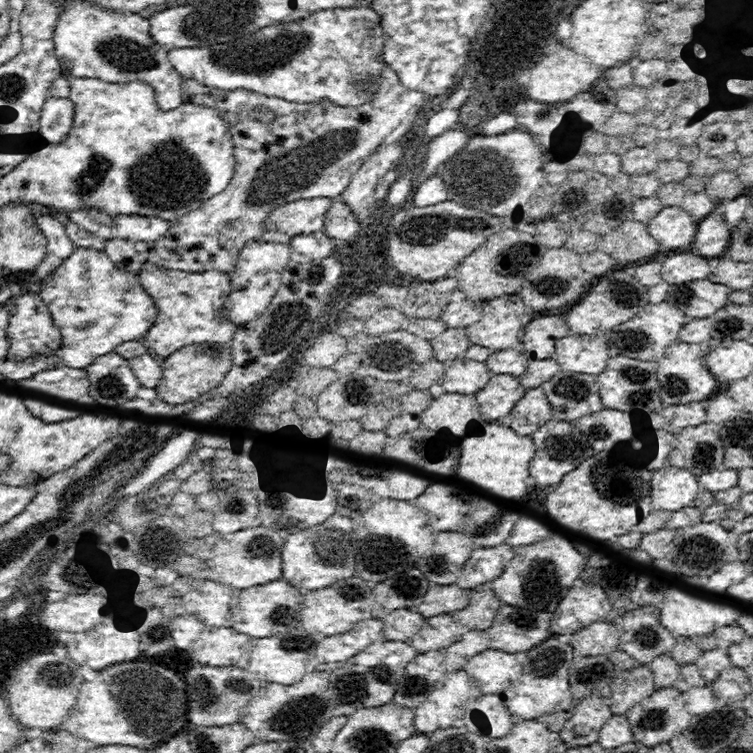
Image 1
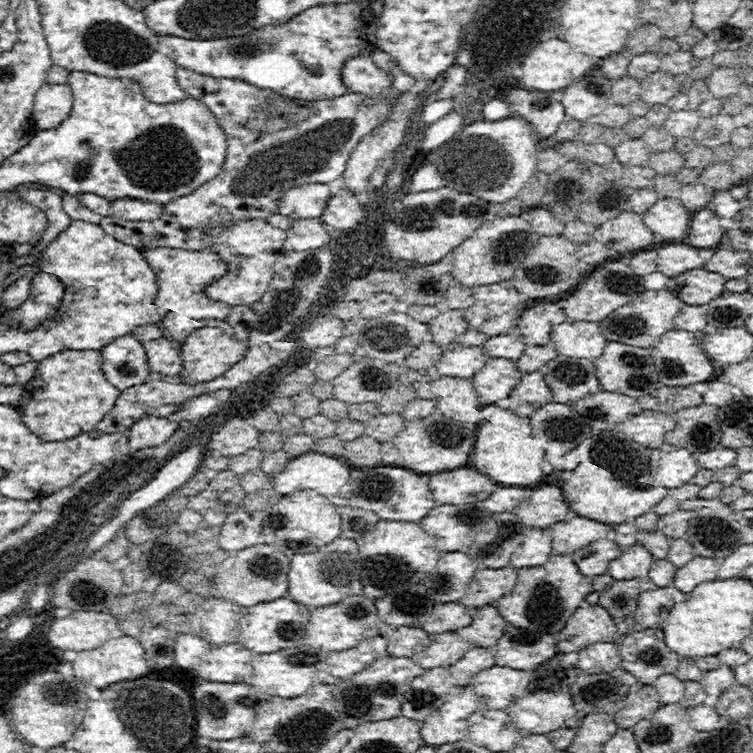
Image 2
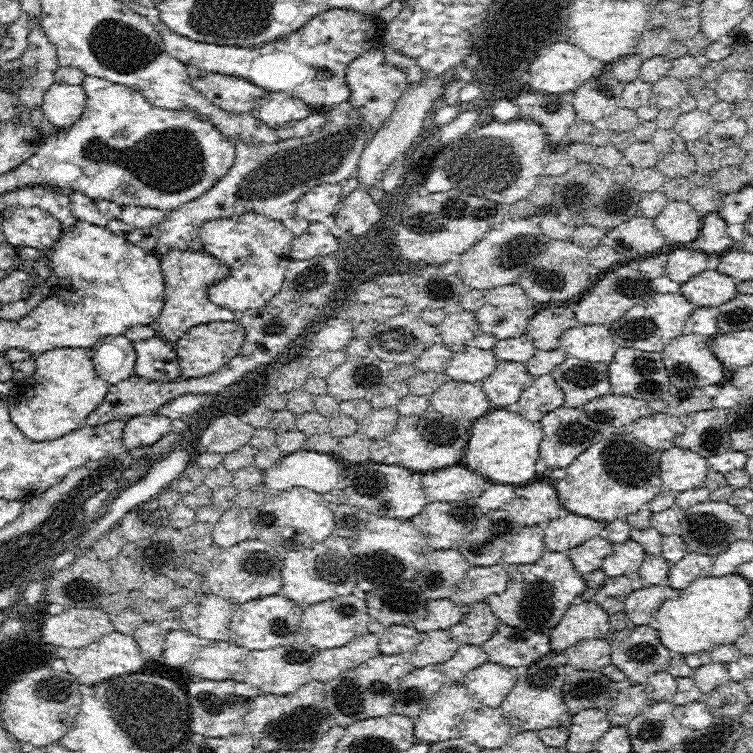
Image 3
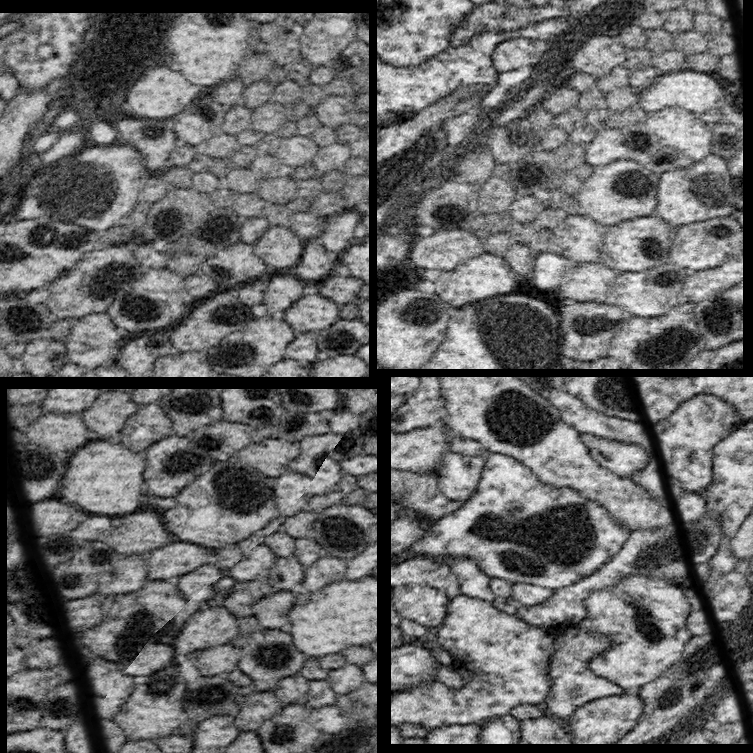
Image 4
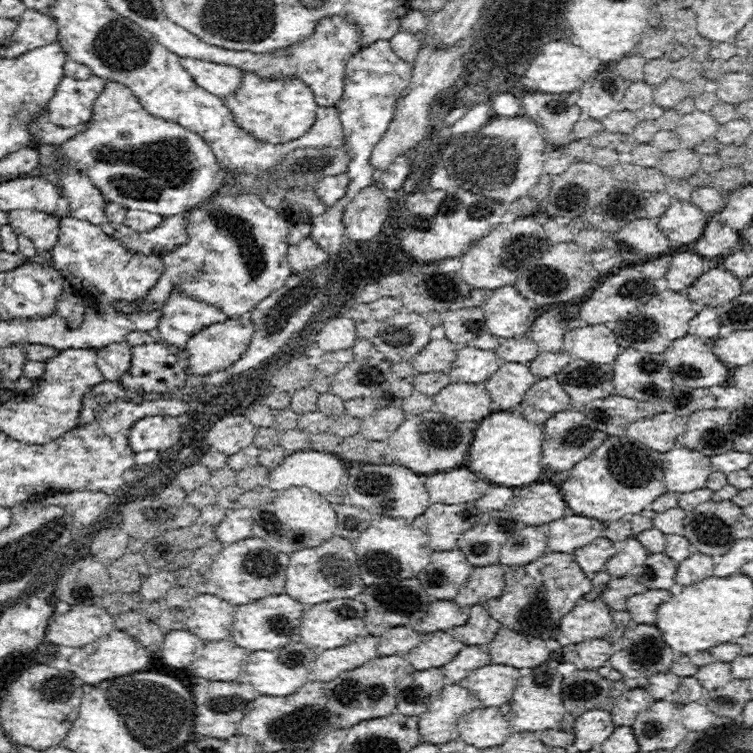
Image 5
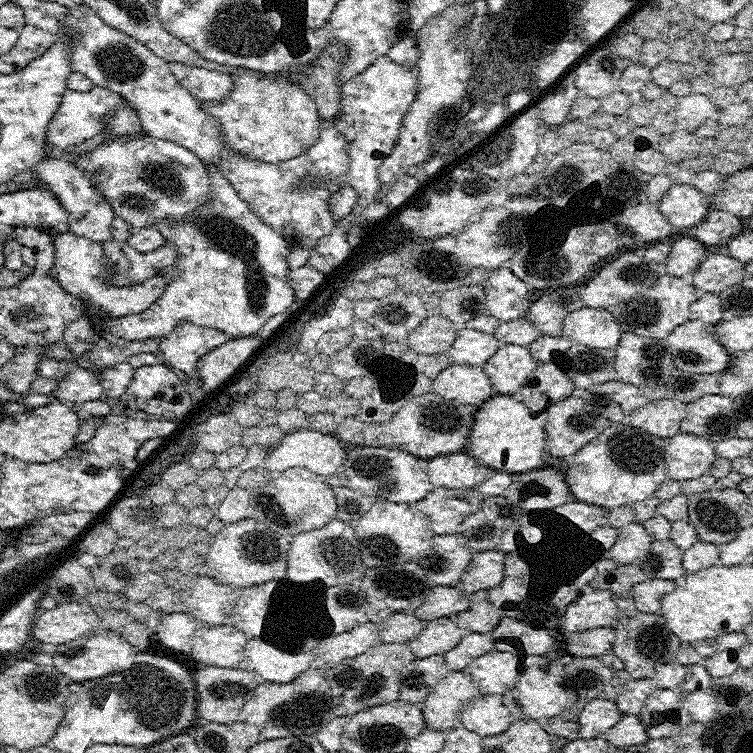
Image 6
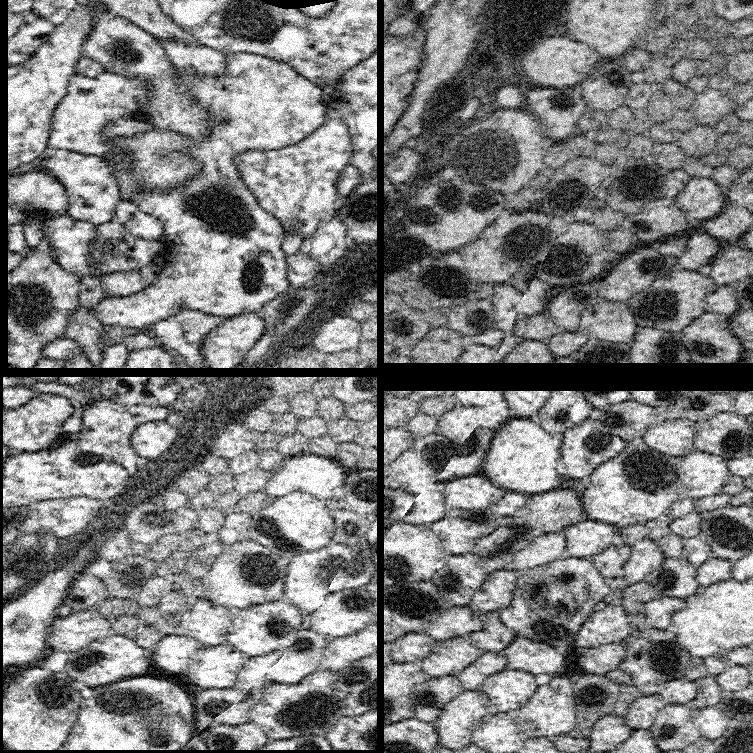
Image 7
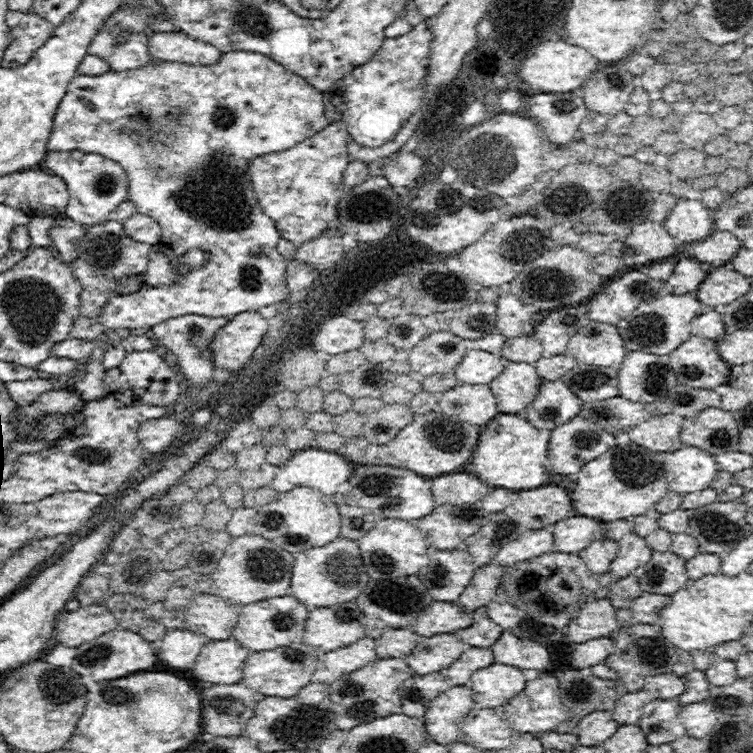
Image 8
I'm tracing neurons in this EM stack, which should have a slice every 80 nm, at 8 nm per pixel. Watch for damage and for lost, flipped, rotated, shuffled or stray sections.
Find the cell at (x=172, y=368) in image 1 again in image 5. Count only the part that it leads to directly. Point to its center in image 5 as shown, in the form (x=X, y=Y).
(x=217, y=347)

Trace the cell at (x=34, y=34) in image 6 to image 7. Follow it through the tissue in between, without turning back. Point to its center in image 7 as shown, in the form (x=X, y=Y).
(x=36, y=30)

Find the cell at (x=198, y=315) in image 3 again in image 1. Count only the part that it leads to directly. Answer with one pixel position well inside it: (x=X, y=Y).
(x=190, y=306)

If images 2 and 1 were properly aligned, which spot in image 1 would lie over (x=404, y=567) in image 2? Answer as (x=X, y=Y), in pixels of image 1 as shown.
(x=400, y=548)

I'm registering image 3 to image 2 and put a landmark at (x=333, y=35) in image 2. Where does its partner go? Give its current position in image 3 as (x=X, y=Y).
(x=342, y=38)

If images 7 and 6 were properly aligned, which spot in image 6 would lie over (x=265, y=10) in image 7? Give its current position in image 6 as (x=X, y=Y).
(x=262, y=24)

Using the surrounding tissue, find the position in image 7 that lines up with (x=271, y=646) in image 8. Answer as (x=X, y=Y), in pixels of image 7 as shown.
(x=266, y=651)

